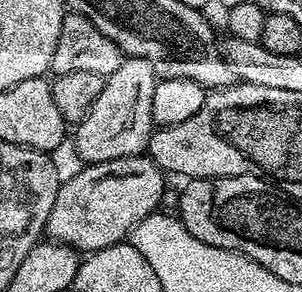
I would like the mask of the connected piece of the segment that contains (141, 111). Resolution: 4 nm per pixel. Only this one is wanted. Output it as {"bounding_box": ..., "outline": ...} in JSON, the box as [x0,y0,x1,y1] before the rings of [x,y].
{"bounding_box":[75,57,157,163],"outline":[[[125,57],[118,72],[104,79],[98,100],[86,112],[86,116],[75,127],[76,154],[81,163],[105,162],[119,158],[135,158],[143,155],[154,129],[150,104],[154,101],[157,76],[150,60]]]}

